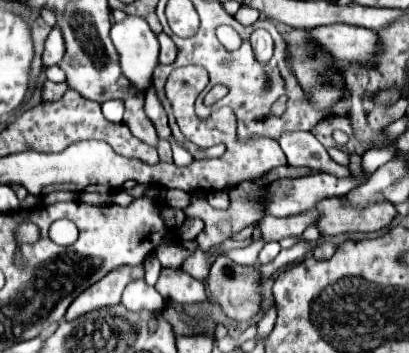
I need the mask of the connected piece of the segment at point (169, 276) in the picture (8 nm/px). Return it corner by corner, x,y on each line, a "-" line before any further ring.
162,267
160,277
156,281
156,291
164,297
166,303
202,303
206,301
204,283
190,277
182,269
166,269

